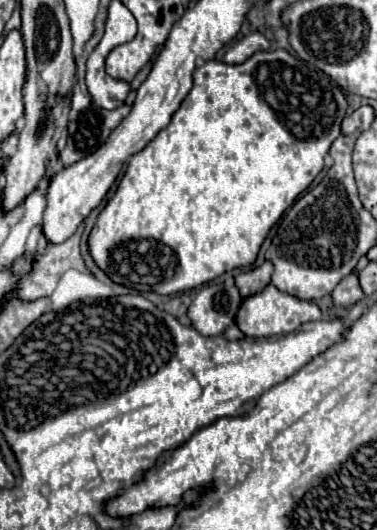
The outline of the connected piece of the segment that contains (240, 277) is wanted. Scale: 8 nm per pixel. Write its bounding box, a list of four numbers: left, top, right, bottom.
[236,263,272,299]

